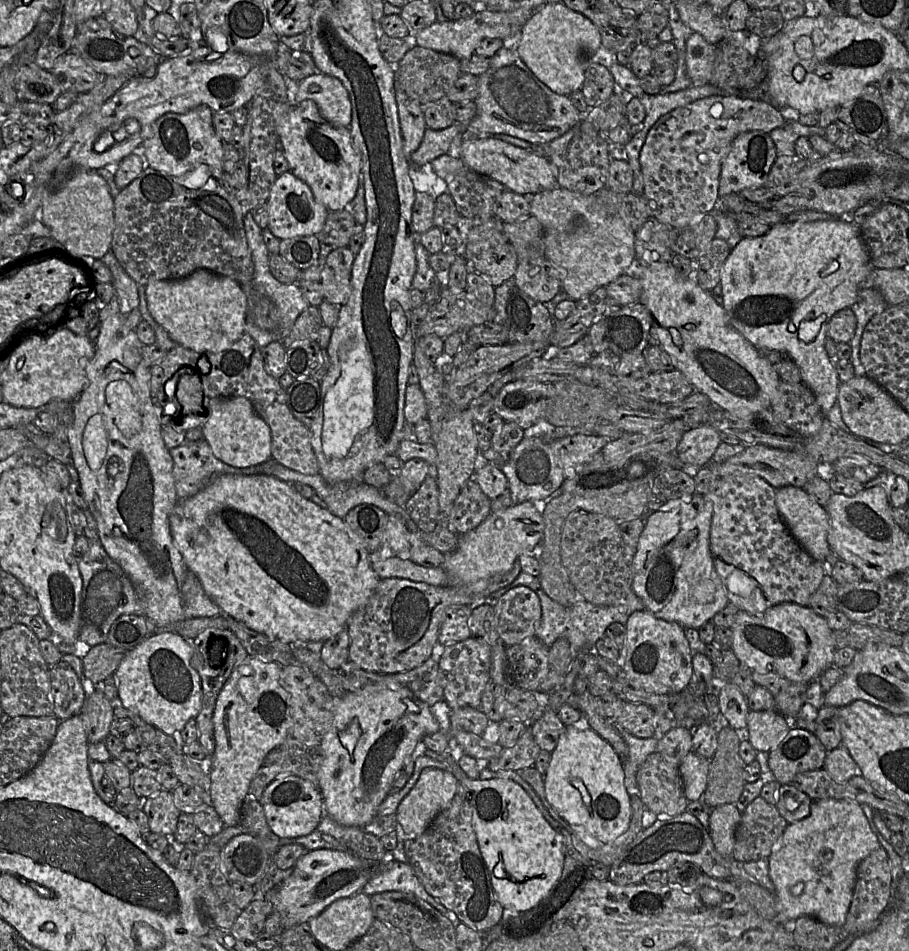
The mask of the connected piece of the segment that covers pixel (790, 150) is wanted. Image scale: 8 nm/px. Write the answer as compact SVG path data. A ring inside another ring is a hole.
M787 120L781 127L772 130L769 136L773 140L778 156L792 156L795 153L795 142L801 137L809 138L812 135L825 135L825 129L819 125L805 126L798 120Z

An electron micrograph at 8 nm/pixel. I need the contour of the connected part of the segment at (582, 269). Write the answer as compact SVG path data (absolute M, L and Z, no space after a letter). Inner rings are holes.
M558 187L534 194L530 203L530 214L537 218L543 227L545 257L557 269L564 290L571 300L578 301L598 287L605 287L621 276L635 258L635 232L620 216L607 213L599 205L594 194L584 195Z

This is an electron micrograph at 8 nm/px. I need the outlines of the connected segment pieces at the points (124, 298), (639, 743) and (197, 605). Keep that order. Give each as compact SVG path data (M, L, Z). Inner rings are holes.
M112 249L101 258L101 261L111 271L111 284L115 290L120 312L127 316L139 306L138 284L122 268Z
M614 726L628 747L628 754L623 761L625 787L630 796L640 796L637 773L646 758L657 751L658 738L638 738L620 726Z
M187 571L181 594L185 619L224 616L219 606L206 594L200 580L192 571Z

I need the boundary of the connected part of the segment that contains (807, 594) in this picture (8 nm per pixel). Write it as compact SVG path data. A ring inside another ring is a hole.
M734 475L717 479L704 496L713 504L710 551L729 602L755 616L782 602L808 606L830 570L824 562L813 558L789 532L776 506L776 489L758 476Z

